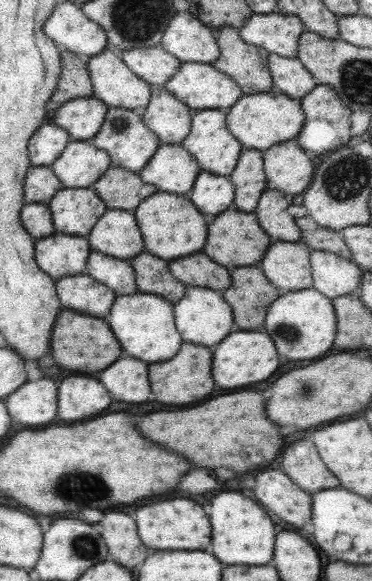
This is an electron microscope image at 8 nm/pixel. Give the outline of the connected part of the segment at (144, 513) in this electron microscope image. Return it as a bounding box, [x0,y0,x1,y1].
[134,498,210,550]

